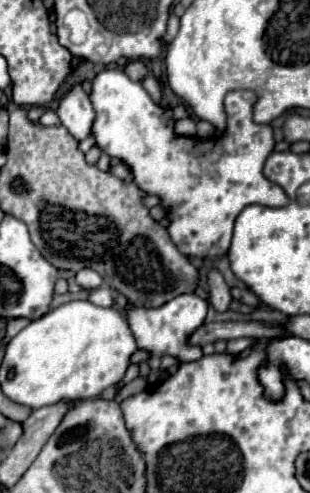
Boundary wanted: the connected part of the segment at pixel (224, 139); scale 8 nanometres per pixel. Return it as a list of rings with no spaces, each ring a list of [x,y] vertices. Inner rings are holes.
[[[107,69],[99,73],[93,81],[91,91],[91,103],[97,113],[97,119],[93,123],[93,135],[99,147],[109,155],[121,159],[133,173],[135,185],[147,193],[157,195],[161,199],[161,207],[167,209],[167,221],[169,221],[169,235],[171,241],[179,247],[183,255],[199,257],[199,259],[221,259],[229,251],[231,235],[233,235],[233,223],[235,217],[247,207],[247,205],[267,205],[267,207],[285,207],[287,195],[277,185],[271,183],[263,175],[263,167],[267,157],[273,153],[275,139],[271,125],[261,125],[253,121],[253,107],[257,103],[257,95],[253,91],[231,91],[225,97],[225,113],[227,113],[227,127],[221,135],[199,139],[199,137],[185,137],[175,133],[175,117],[173,109],[167,103],[155,103],[149,93],[143,89],[141,83],[131,81],[123,71],[119,69]],[[205,155],[215,155],[215,163],[203,163]]]

